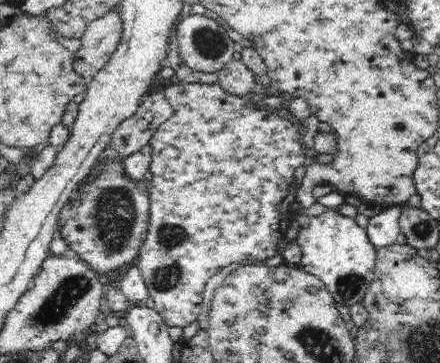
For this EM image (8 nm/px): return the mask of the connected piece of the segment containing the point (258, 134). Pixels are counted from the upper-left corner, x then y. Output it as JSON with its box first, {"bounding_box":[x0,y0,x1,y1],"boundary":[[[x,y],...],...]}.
{"bounding_box":[137,83,307,327],"boundary":[[[176,83],[173,86],[164,88],[166,99],[173,108],[173,115],[166,121],[151,137],[148,145],[149,162],[148,169],[152,173],[152,179],[148,181],[150,187],[150,217],[149,229],[146,231],[144,243],[139,253],[137,268],[140,270],[149,297],[154,301],[154,309],[162,316],[162,319],[169,327],[186,327],[192,321],[198,319],[200,314],[200,303],[204,296],[204,285],[212,275],[216,275],[224,267],[232,263],[240,263],[244,260],[267,260],[275,257],[278,253],[276,247],[285,237],[291,217],[291,204],[295,201],[297,184],[294,177],[296,167],[303,165],[307,154],[302,138],[298,134],[295,121],[288,121],[278,115],[272,109],[256,109],[254,104],[243,96],[236,96],[226,93],[220,84],[200,83]]]}

